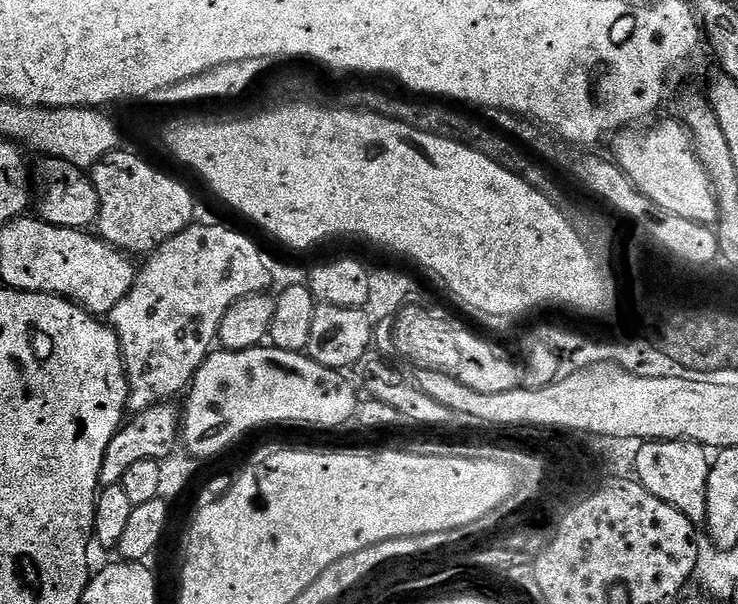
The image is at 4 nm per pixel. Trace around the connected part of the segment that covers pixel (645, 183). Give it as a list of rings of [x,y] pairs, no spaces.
[[[679,119],[655,124],[648,126],[653,128],[645,132],[621,130],[615,133],[615,163],[631,178],[634,186],[638,186],[638,190],[646,194],[650,202],[662,206],[662,210],[670,210],[670,214],[678,214],[678,218],[690,218],[699,224],[715,225],[720,215],[720,203],[716,200],[708,171],[696,154],[692,133]]]

